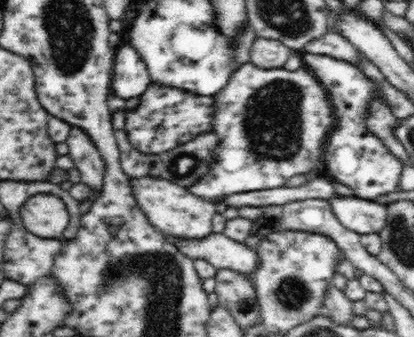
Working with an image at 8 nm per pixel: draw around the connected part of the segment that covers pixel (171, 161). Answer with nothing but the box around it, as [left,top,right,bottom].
[112,110,217,189]

